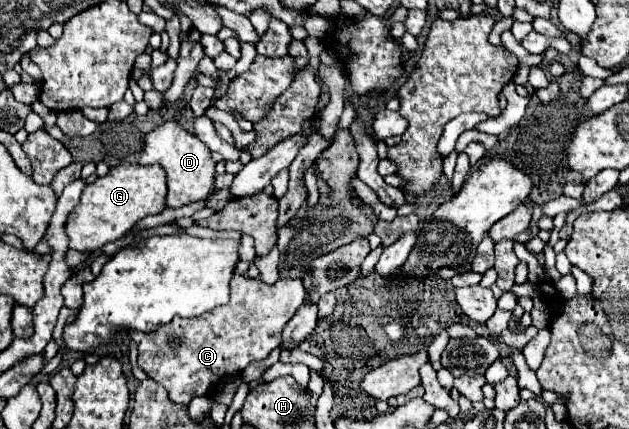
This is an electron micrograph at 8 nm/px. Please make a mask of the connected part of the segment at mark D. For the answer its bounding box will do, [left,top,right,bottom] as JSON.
[139,121,215,207]

